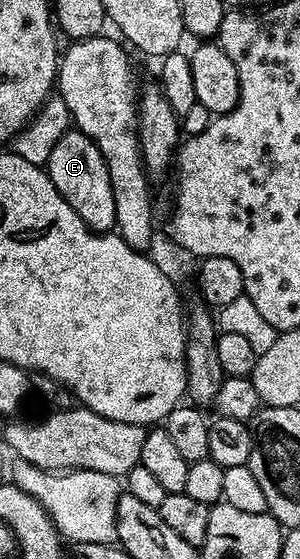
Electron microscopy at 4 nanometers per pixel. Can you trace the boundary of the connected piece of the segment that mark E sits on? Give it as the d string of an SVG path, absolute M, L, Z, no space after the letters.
M70 130L55 142L55 150L51 150L51 158L47 165L51 182L55 182L55 190L63 194L63 198L71 212L77 215L88 228L94 232L112 233L117 227L115 222L115 194L111 190L111 178L107 174L107 162L103 154L87 138L76 130Z

